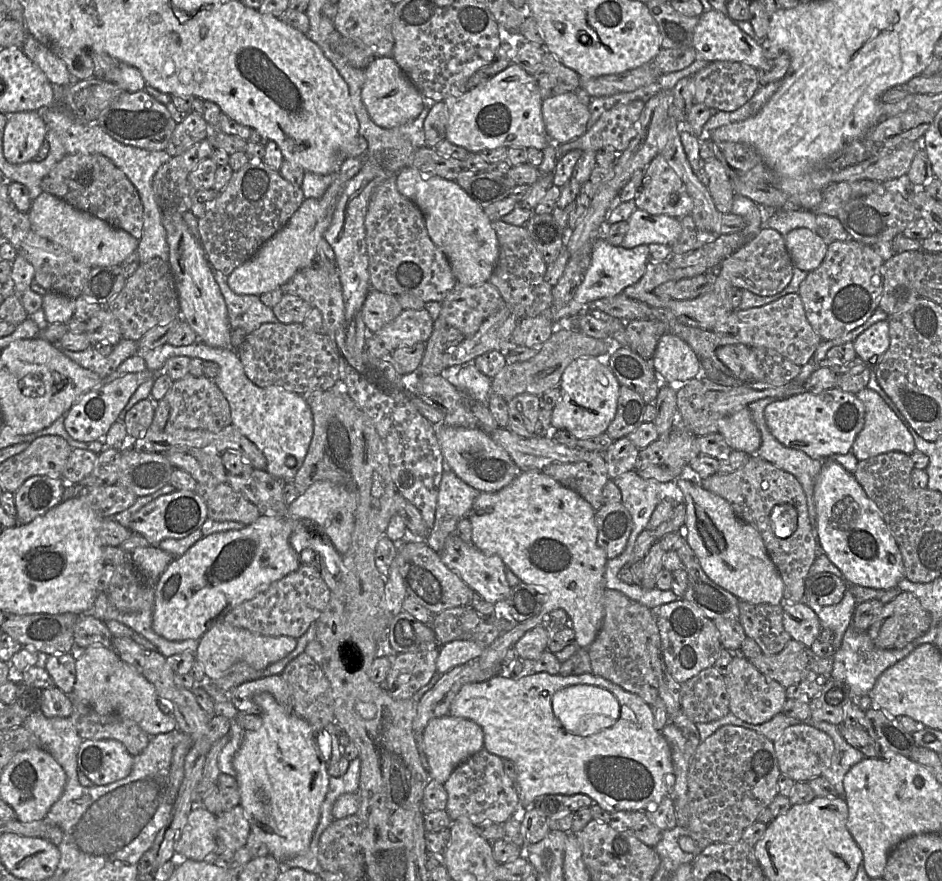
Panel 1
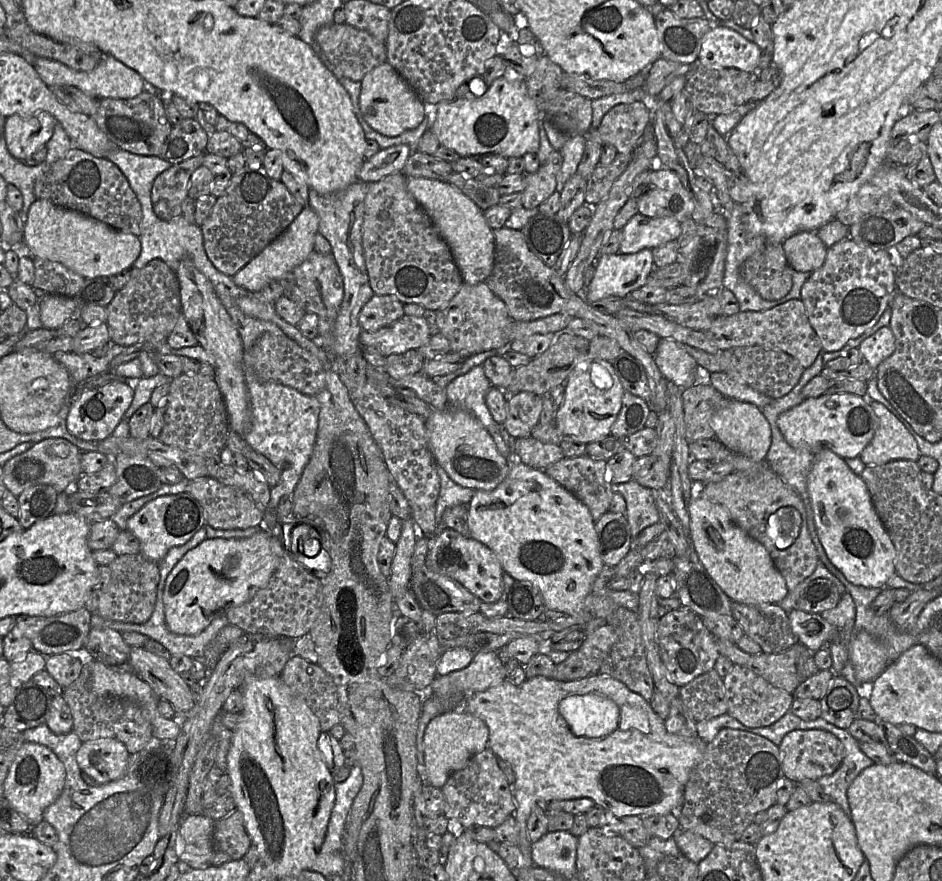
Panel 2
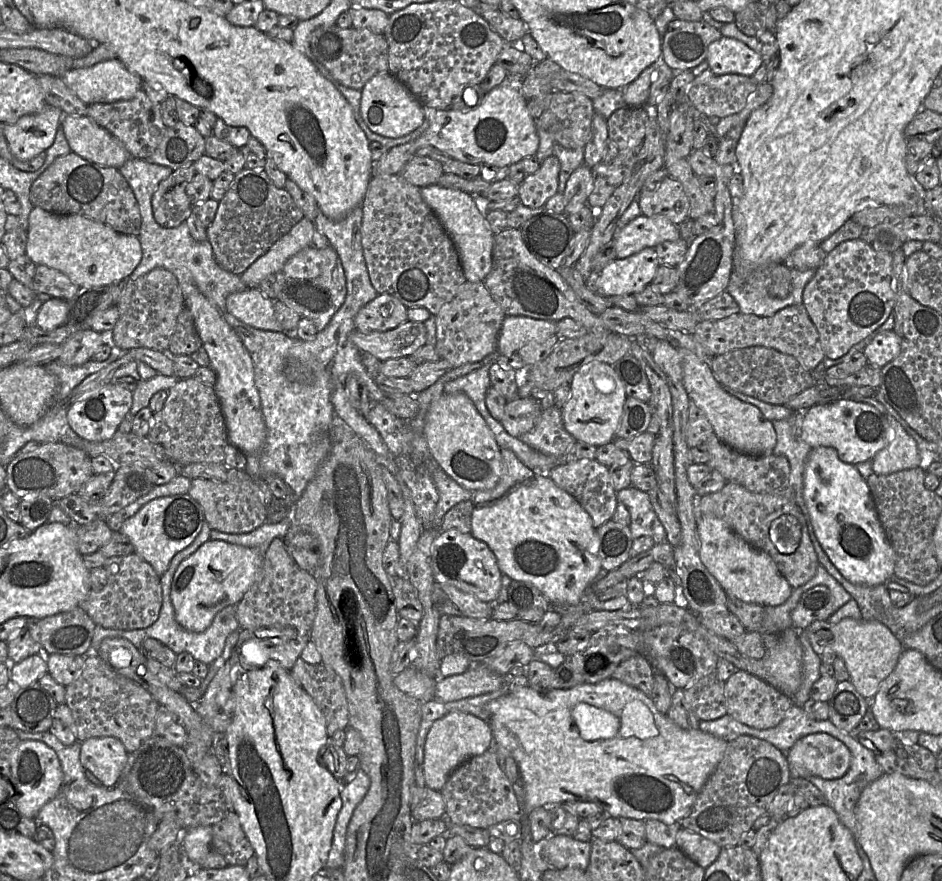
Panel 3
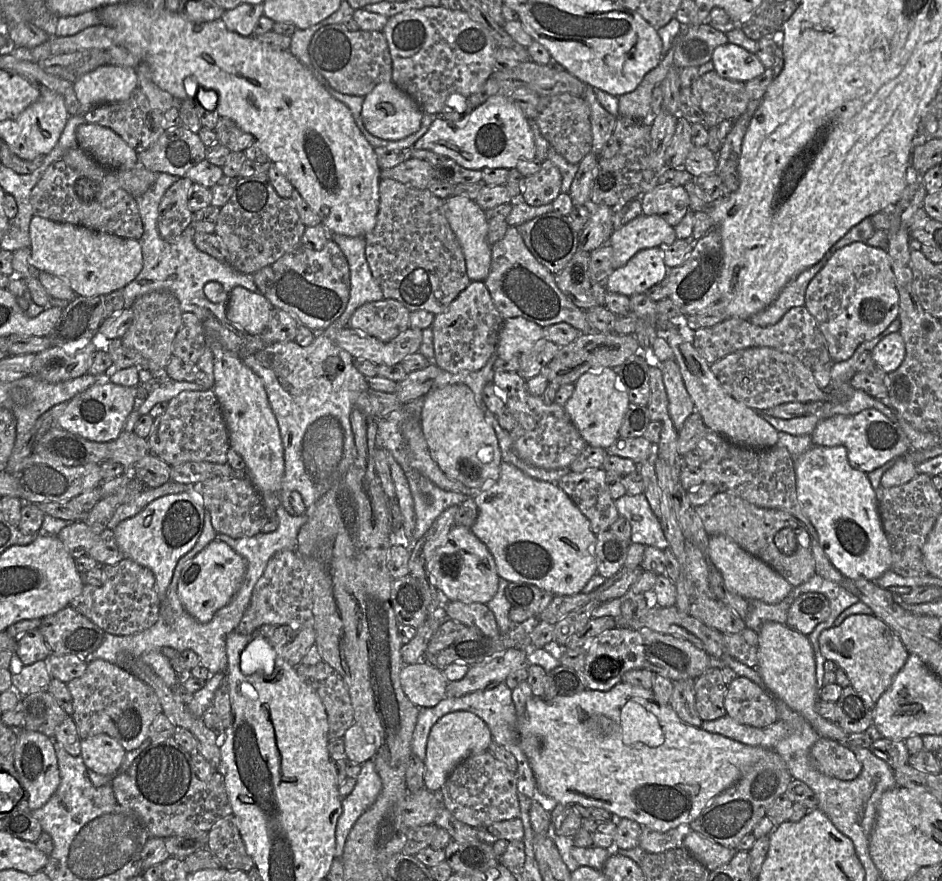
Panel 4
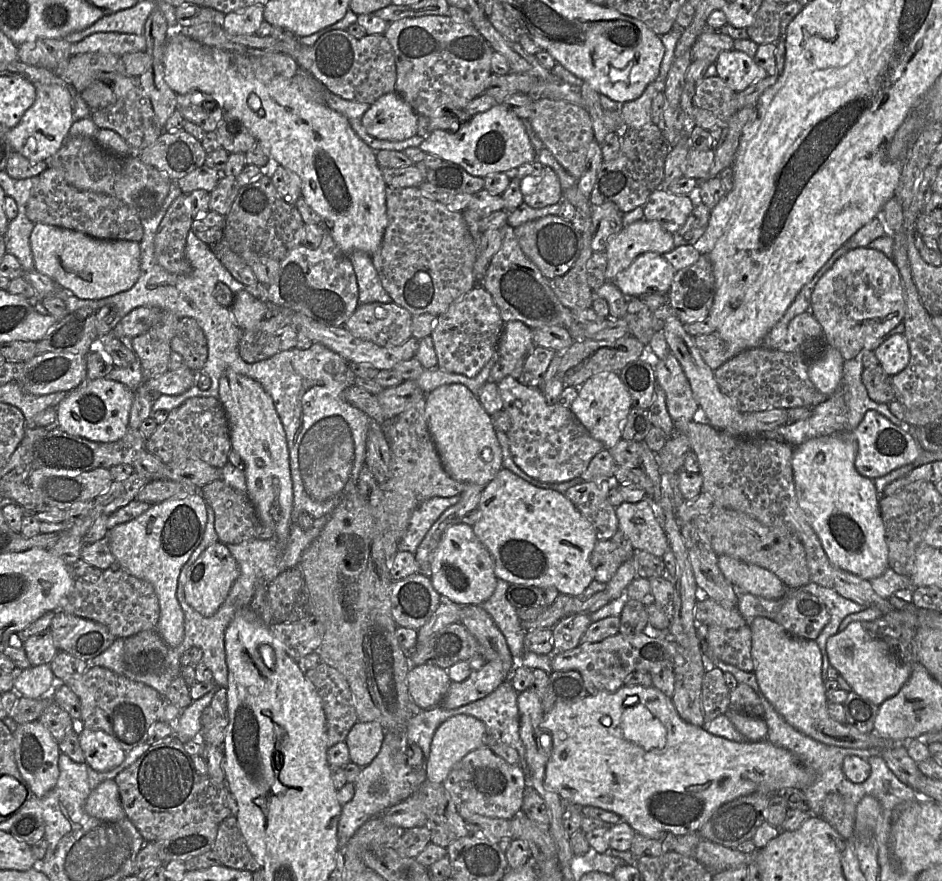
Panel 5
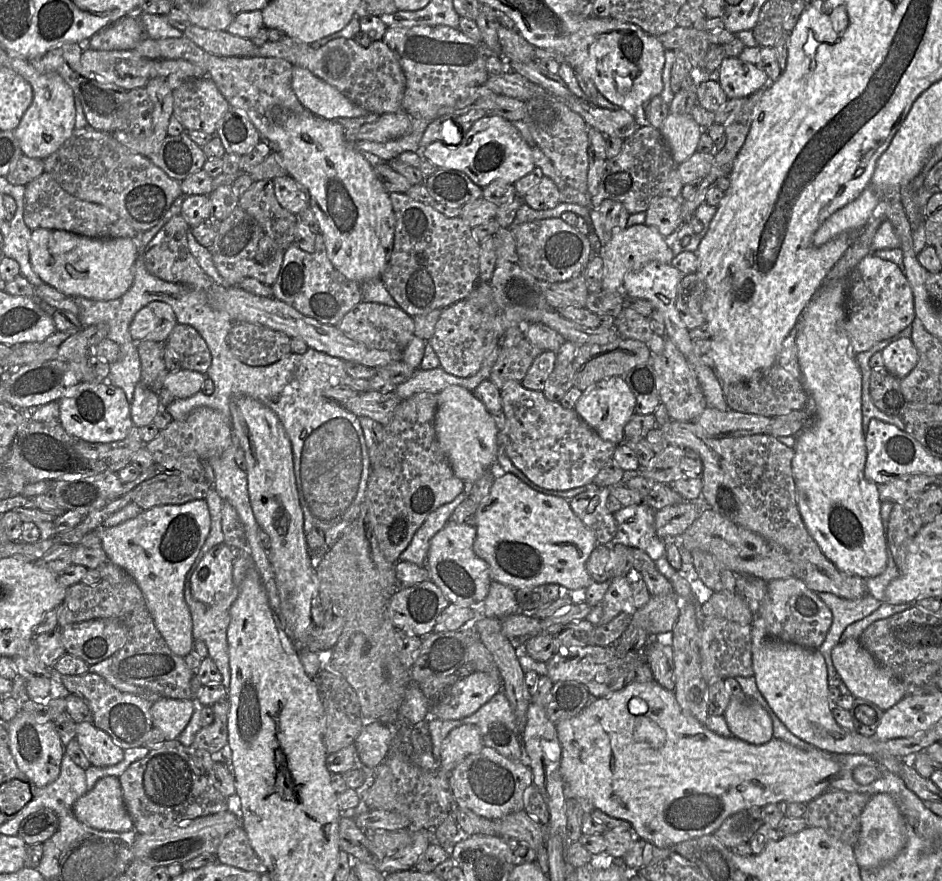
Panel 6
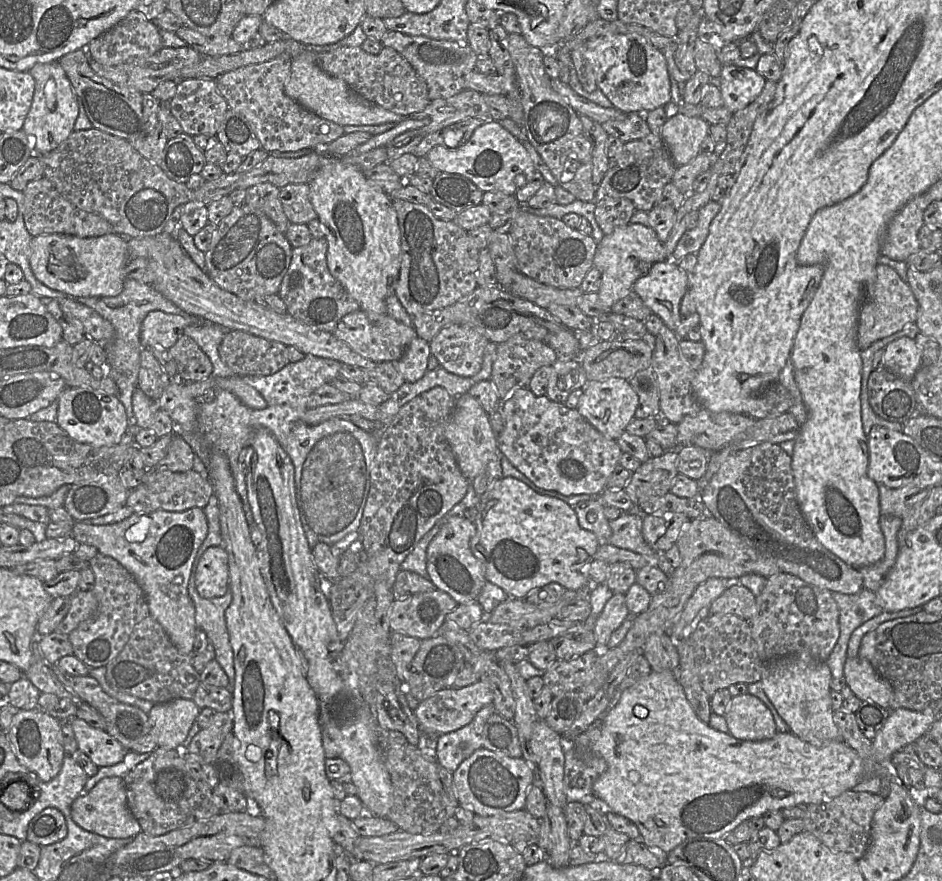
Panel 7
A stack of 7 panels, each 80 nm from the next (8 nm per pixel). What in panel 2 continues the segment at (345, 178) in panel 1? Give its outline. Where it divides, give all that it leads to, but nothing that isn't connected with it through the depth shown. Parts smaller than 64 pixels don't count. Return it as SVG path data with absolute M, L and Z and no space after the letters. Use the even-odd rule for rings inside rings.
M406 144L380 149L364 161L358 172L358 180L366 183L377 182L390 174L400 173L411 154L412 151ZM305 206L283 233L232 276L233 282L251 293L257 293L270 281L279 281L314 251L318 225L319 217L316 212L310 206Z

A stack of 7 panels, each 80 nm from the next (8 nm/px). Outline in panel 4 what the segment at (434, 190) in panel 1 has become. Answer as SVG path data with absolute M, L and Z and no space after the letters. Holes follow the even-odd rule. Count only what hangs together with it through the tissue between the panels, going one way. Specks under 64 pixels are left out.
M460 195L445 199L444 211L461 245L468 277L471 281L484 281L491 267L485 211L474 200Z

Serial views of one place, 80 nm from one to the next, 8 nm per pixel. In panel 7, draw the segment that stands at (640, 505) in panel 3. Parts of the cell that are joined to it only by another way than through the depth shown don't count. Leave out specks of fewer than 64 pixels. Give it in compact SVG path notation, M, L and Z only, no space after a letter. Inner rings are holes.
M624 512L616 520L610 521L612 535L609 545L629 550L644 556L650 564L657 565L660 555L644 540L642 534L643 514Z

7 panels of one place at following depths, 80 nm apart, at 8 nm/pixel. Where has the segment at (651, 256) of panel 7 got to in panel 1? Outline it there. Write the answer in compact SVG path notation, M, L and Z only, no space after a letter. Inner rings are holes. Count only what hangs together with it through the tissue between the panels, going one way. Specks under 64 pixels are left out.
M637 208L628 220L628 230L621 246L627 249L650 244L671 246L681 233L680 219L667 215L652 215Z

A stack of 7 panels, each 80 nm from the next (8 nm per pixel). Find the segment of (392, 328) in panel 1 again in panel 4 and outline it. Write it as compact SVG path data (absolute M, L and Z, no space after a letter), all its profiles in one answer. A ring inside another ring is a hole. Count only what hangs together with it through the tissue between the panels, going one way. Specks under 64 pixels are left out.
M346 327L335 336L339 347L354 359L365 359L377 366L401 363L407 356L419 351L423 338L421 329L409 327L389 342L383 342Z

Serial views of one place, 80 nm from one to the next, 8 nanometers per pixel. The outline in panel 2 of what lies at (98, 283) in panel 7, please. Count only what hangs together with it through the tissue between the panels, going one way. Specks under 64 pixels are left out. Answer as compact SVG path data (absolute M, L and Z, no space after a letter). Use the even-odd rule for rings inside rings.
M36 199L30 206L24 225L23 244L25 252L22 255L58 262L85 279L111 277L125 270L130 270L134 267L141 252L141 243L137 236L115 230L96 218L59 207L44 199Z

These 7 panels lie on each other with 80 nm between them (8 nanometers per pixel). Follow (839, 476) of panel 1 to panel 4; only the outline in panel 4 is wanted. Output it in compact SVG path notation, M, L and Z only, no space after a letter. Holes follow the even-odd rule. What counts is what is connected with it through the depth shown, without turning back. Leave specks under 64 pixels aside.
M812 445L793 463L797 499L814 527L819 544L832 566L847 578L869 581L875 581L891 569L892 554L881 524L875 490L866 473L850 466L847 449L841 445L833 447Z

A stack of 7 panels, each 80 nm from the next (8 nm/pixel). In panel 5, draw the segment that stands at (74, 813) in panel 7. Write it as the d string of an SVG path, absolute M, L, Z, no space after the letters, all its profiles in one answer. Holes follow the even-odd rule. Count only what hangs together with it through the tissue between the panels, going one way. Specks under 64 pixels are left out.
M114 779L100 783L88 796L84 809L94 818L116 822L126 818Z

